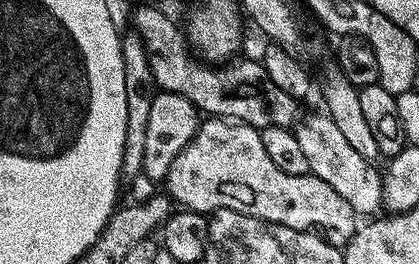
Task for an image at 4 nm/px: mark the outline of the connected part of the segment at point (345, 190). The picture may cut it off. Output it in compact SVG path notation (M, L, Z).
M327 114L308 115L301 121L300 127L295 128L298 137L298 145L302 145L302 153L306 153L306 161L310 161L310 169L317 179L326 181L326 185L330 185L330 189L334 189L334 193L338 193L338 197L342 197L342 201L346 201L346 205L350 205L350 209L356 211L357 216L372 215L368 217L376 217L384 211L384 177L381 168L376 168L377 164L371 159L362 157L362 153L357 153L350 141L346 141L346 136L340 132L338 125L334 125L334 121Z

